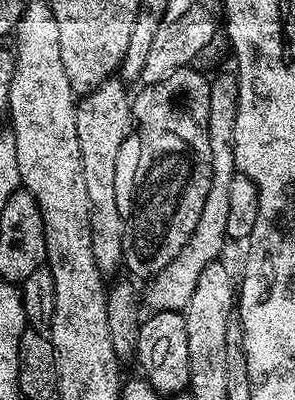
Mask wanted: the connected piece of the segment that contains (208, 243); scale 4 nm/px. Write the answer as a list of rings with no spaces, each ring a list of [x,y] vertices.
[[[219,74],[210,79],[211,91],[209,92],[209,142],[213,148],[213,180],[209,196],[205,200],[205,208],[201,210],[201,220],[197,222],[197,228],[189,240],[189,244],[176,256],[161,273],[150,279],[151,286],[145,290],[145,302],[151,305],[152,311],[178,310],[186,311],[189,304],[189,296],[193,296],[193,288],[197,286],[197,276],[205,270],[205,264],[216,261],[223,250],[223,245],[229,242],[227,236],[227,217],[229,216],[229,184],[237,173],[235,169],[235,157],[231,147],[231,137],[235,127],[237,114],[237,92],[239,83],[236,75]]]

